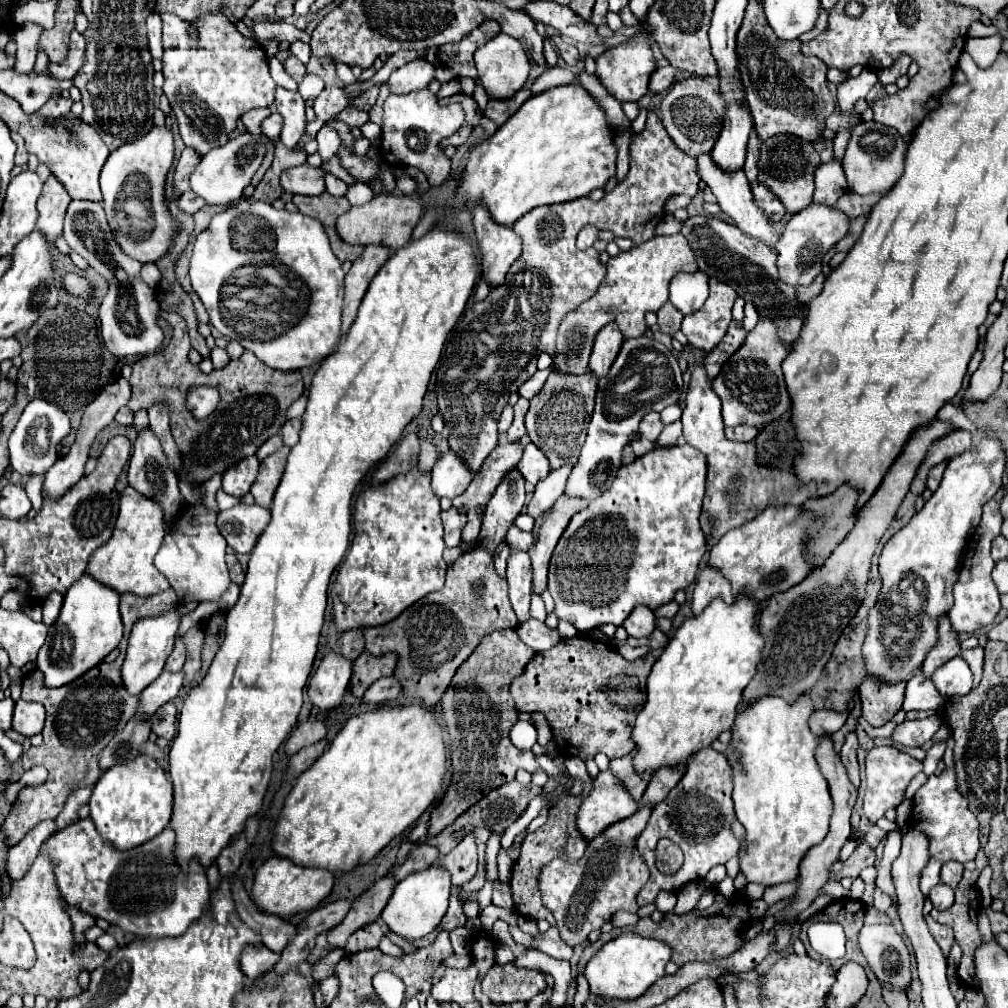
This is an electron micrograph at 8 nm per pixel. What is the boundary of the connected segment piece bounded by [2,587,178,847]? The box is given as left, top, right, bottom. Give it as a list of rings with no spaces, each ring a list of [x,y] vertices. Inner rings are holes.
[[[166,589],[158,595],[150,597],[136,597],[136,595],[122,595],[120,597],[120,613],[124,621],[124,637],[118,645],[120,655],[112,663],[100,663],[88,673],[84,673],[80,679],[74,683],[68,683],[60,689],[46,689],[42,687],[42,673],[30,671],[24,675],[22,681],[22,699],[24,701],[38,701],[46,709],[46,723],[42,729],[42,745],[40,747],[30,747],[22,755],[22,765],[24,769],[30,769],[34,765],[42,765],[48,769],[48,781],[40,787],[26,787],[20,789],[16,795],[16,801],[6,815],[2,823],[2,833],[6,835],[6,845],[16,845],[32,827],[36,827],[40,821],[46,819],[56,819],[58,813],[62,811],[68,795],[80,787],[92,787],[100,779],[100,765],[98,765],[98,755],[106,747],[106,733],[112,731],[122,731],[128,719],[134,717],[136,707],[138,707],[138,697],[130,697],[128,691],[124,691],[122,681],[120,681],[120,665],[126,655],[126,643],[128,635],[132,631],[132,625],[142,619],[144,615],[162,615],[164,611],[170,611],[172,607],[178,607],[178,597],[174,589]],[[78,689],[92,689],[90,691],[90,701],[84,701],[84,705],[78,697]],[[102,693],[102,695],[98,695]]]

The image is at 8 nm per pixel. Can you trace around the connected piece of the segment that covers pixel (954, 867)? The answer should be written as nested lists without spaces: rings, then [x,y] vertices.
[[[958,861],[944,863],[944,865],[942,865],[942,883],[950,885],[952,889],[956,889],[956,885],[958,885],[960,879],[962,879],[962,871],[964,871],[964,867],[962,867],[962,863],[958,863]]]

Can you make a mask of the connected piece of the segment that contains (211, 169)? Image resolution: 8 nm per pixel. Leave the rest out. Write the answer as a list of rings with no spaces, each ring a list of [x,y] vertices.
[[[242,131],[236,139],[230,139],[230,143],[208,151],[202,157],[202,163],[196,167],[196,171],[190,175],[192,191],[198,193],[208,205],[226,205],[240,199],[246,185],[250,185],[250,179],[258,171],[264,155],[266,155],[266,143],[276,145],[276,139],[270,139],[266,135],[252,135],[248,131]]]

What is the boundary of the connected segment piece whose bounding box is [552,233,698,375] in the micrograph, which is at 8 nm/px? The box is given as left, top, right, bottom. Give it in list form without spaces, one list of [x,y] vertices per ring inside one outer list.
[[[682,233],[668,237],[654,237],[638,247],[632,247],[626,253],[610,257],[606,263],[608,273],[598,287],[596,295],[574,311],[570,311],[560,327],[556,337],[556,353],[552,355],[552,369],[564,375],[584,375],[588,373],[588,359],[594,347],[596,333],[610,321],[620,327],[620,333],[628,337],[642,337],[648,327],[644,321],[646,311],[656,311],[668,301],[670,279],[678,271],[696,271],[696,257]]]

